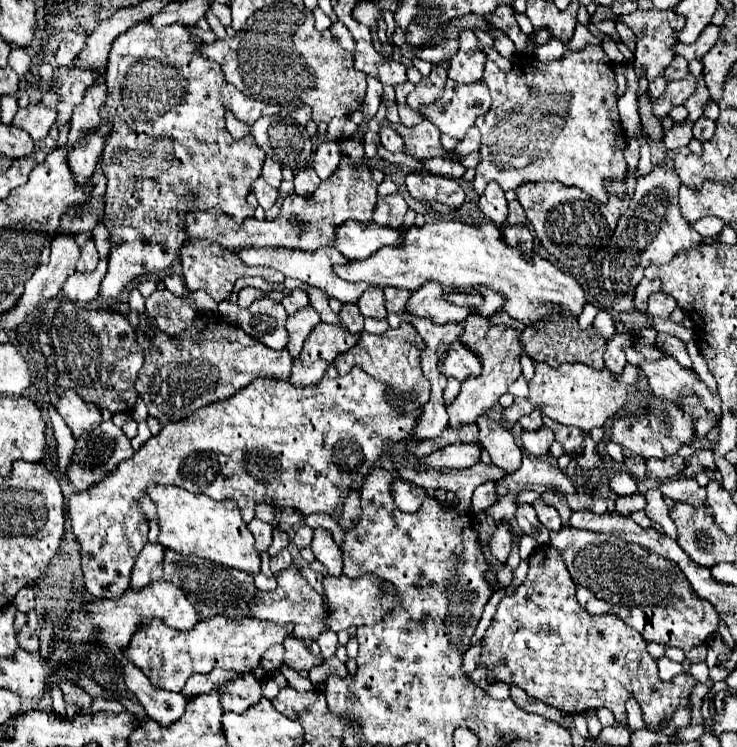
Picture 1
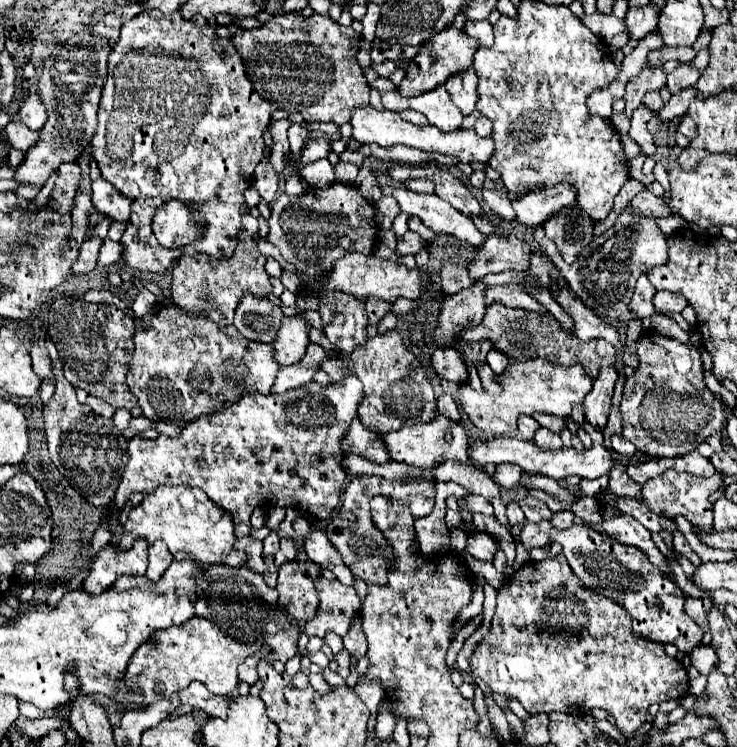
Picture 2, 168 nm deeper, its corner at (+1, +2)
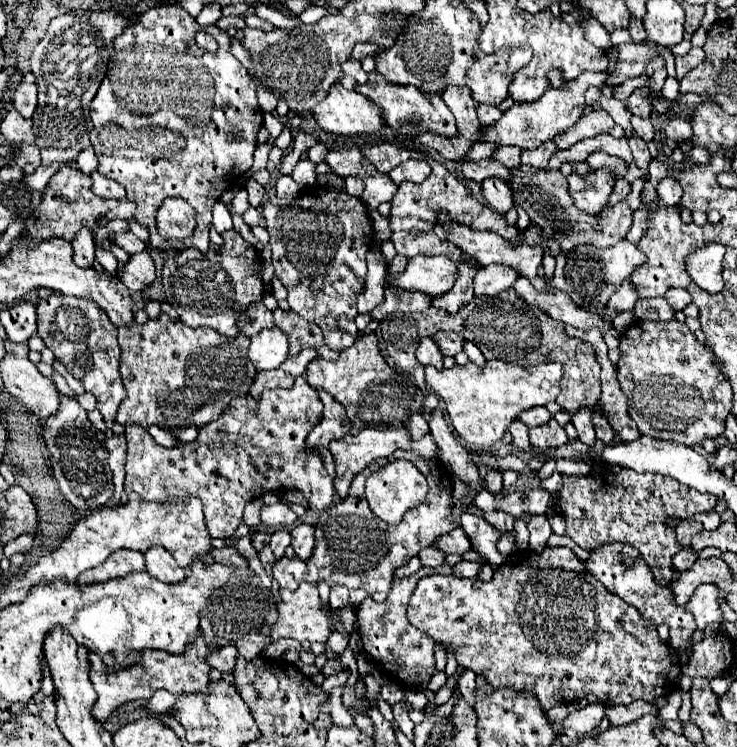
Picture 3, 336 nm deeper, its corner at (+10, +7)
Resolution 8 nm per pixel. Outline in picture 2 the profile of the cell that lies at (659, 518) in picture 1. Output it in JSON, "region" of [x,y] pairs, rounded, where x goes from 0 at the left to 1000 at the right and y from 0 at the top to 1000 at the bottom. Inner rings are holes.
{"region":[[[916,712],[916,715],[913,715],[913,731],[916,731],[916,736],[919,736],[924,744],[929,744],[932,750],[938,750],[940,758],[948,758],[948,755],[951,755],[951,747],[938,736],[932,720],[929,720],[924,712]]]}

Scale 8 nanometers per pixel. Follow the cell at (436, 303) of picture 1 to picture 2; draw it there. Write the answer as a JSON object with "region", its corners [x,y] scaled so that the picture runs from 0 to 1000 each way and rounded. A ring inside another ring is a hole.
{"region":[[[682,380],[682,383],[661,383],[658,388],[658,402],[661,410],[669,404],[682,404],[685,410],[693,412],[712,412],[729,420],[742,418],[742,412],[737,407],[729,404],[729,399],[723,394],[718,394],[712,386],[701,383],[701,380]]]}

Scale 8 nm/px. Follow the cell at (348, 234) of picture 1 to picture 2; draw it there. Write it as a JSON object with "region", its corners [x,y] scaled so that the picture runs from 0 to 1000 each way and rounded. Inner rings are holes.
{"region":[[[552,311],[547,319],[541,319],[541,327],[539,327],[539,337],[541,340],[566,340],[571,332],[577,332],[579,329],[579,324],[569,316],[569,313],[563,313],[563,311]]]}

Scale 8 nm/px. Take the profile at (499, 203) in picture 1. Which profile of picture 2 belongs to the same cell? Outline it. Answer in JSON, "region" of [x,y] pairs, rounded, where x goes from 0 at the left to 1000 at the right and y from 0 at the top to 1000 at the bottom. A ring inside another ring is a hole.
{"region":[[[658,241],[658,249],[655,249],[655,268],[664,273],[664,278],[669,284],[674,284],[677,292],[682,295],[699,295],[699,281],[693,276],[693,268],[691,268],[691,257],[685,252],[685,246],[680,241]]]}

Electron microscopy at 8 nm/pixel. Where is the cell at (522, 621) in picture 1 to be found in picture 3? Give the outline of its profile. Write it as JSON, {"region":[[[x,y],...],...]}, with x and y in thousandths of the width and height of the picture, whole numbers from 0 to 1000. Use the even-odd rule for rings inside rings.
{"region":[[[741,732],[735,740],[697,738],[662,780],[619,770],[575,772],[554,807],[554,829],[589,858],[616,863],[621,890],[654,904],[670,922],[695,920],[722,928],[738,952],[760,941],[773,944],[801,928],[830,944],[852,944],[863,936],[887,938],[904,933],[923,906],[920,877],[896,858],[890,837],[874,831],[863,813],[822,791],[773,732]]]}

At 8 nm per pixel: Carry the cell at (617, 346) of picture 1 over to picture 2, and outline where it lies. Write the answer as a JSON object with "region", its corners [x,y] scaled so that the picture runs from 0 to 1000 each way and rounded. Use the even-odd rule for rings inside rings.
{"region":[[[815,493],[810,509],[805,509],[802,525],[791,535],[794,562],[813,576],[818,576],[824,570],[824,554],[829,546],[834,509],[837,509],[834,493]]]}

